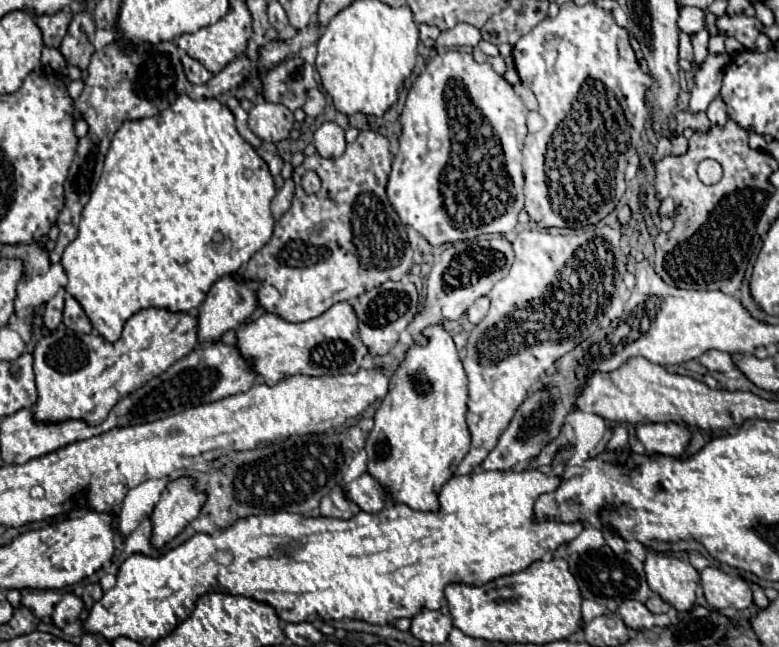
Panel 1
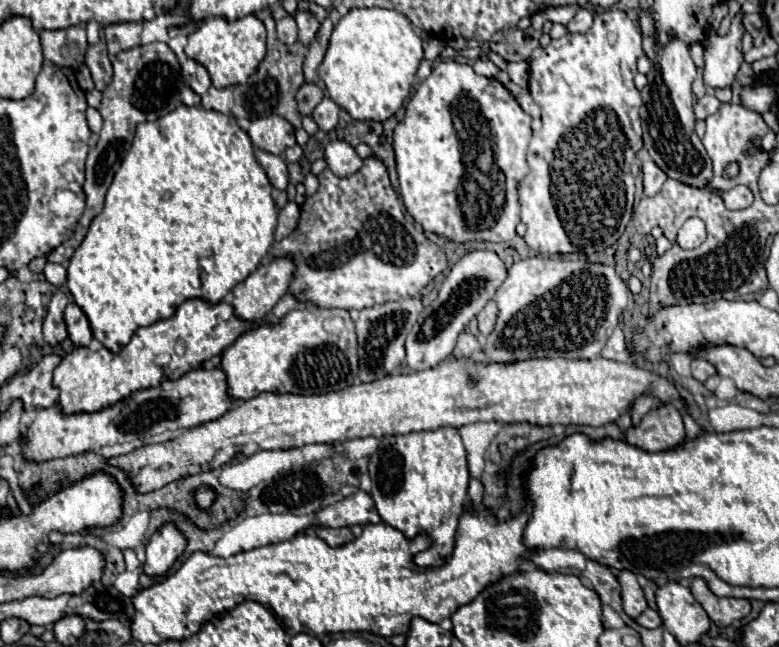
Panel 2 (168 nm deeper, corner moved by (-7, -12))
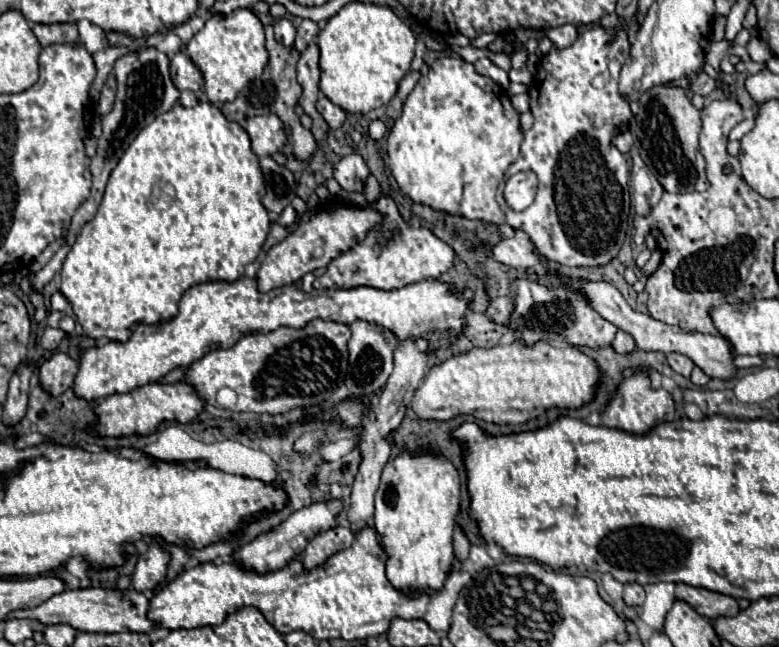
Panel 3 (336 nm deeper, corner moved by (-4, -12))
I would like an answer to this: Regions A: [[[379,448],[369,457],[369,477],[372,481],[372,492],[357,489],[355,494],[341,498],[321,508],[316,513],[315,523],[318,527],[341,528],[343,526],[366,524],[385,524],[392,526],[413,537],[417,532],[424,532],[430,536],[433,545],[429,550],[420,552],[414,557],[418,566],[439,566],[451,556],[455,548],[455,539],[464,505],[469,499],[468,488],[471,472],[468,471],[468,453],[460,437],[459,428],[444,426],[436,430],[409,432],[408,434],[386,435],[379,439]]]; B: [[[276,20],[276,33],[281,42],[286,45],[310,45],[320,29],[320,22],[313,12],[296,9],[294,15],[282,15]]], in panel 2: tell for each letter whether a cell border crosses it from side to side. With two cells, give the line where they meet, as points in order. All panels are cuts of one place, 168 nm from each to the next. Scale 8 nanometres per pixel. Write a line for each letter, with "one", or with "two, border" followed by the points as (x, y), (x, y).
A: two, border (370, 493), (377, 513), (383, 520)
B: two, border (293, 15), (296, 29), (298, 43)

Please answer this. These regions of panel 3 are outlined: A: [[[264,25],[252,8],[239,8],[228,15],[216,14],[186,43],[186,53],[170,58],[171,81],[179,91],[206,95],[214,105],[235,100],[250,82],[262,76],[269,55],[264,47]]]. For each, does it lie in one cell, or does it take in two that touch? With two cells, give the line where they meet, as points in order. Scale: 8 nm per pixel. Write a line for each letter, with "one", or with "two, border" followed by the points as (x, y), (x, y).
A: two, border (186, 53), (202, 76), (202, 91)

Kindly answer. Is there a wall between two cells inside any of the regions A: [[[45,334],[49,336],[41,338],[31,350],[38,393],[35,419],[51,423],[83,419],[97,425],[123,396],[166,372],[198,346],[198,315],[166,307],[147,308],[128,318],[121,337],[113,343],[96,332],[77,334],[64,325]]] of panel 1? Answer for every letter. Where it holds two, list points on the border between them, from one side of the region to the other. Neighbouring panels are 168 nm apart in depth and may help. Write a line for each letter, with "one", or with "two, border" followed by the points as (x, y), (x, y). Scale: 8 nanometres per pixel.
A: one

